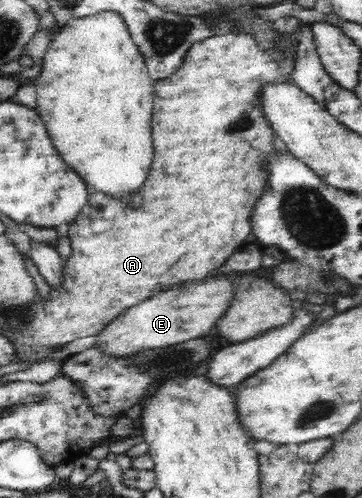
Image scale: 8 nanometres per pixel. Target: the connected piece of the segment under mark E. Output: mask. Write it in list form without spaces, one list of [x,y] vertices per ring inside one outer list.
[[[228,275],[206,277],[199,282],[189,282],[179,287],[165,290],[124,310],[119,316],[110,320],[95,336],[94,348],[113,358],[129,358],[141,354],[145,350],[155,350],[173,346],[181,342],[210,336],[214,332],[217,319],[223,314],[232,297],[233,283]]]

